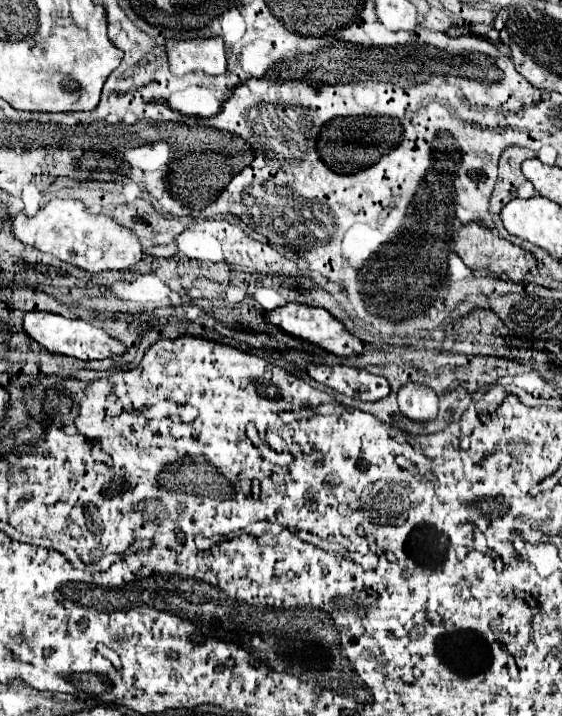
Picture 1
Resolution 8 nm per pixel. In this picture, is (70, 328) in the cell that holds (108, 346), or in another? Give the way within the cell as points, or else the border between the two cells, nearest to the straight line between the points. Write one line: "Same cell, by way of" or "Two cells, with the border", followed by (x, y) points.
Same cell, by way of (94, 333)

